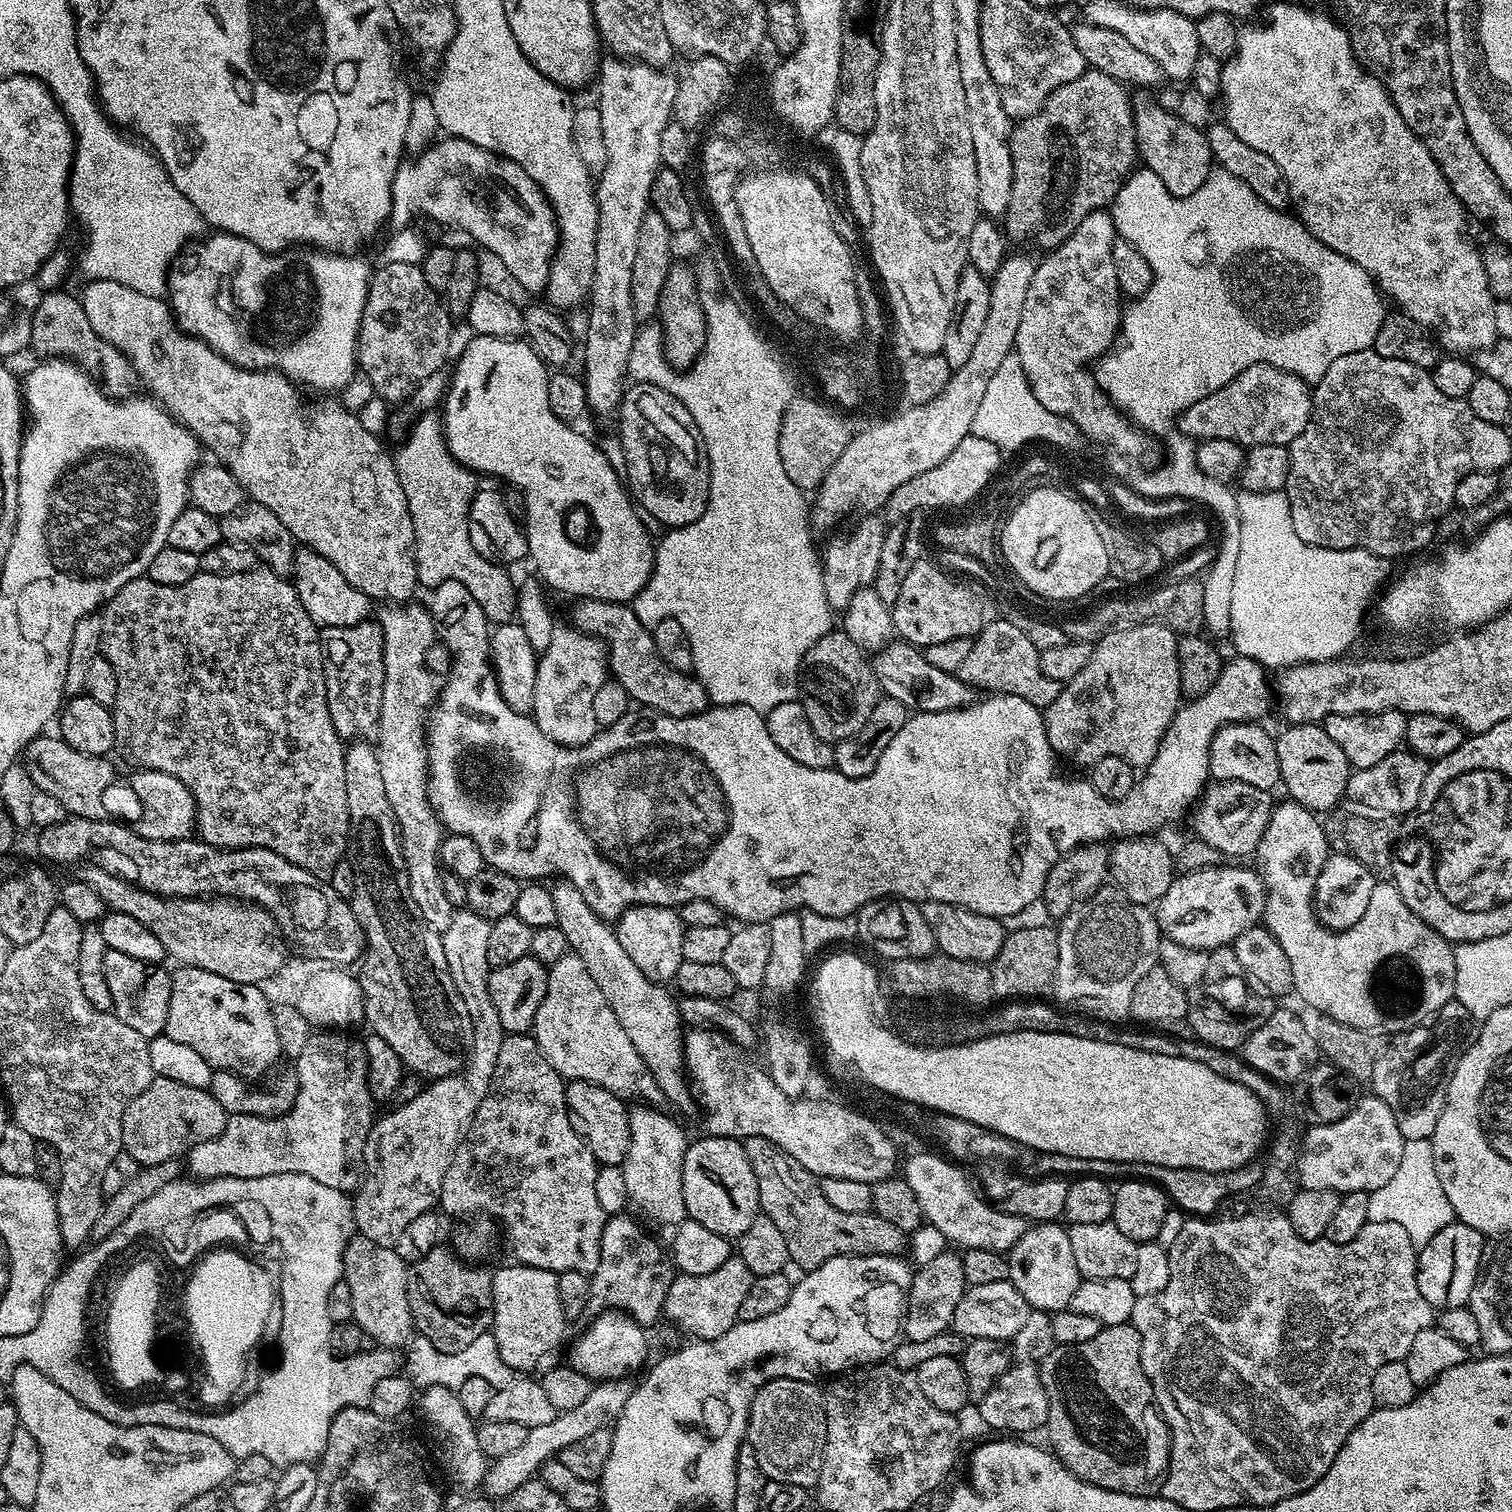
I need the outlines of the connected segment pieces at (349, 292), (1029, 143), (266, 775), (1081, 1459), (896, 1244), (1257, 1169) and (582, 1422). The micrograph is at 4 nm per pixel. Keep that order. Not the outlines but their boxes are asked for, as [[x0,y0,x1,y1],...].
[[166,231,374,393],[1002,68,1138,250],[100,566,350,878],[1039,1323,1170,1496],[742,1136,906,1273],[1074,1160,1264,1216],[482,1378,634,1498]]

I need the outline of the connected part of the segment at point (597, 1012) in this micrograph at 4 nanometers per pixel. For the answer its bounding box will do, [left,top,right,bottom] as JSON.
[530,955,661,1102]

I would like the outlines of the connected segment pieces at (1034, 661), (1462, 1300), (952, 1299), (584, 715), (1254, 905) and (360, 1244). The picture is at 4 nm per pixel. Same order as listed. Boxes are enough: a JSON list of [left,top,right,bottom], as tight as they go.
[[958,618,1062,710],[1417,1222,1485,1309],[902,1250,966,1341],[531,626,610,748],[1154,867,1264,952],[342,1234,414,1350]]

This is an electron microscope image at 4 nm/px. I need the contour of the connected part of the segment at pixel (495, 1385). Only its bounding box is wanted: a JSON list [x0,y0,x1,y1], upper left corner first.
[402,1332,516,1391]

